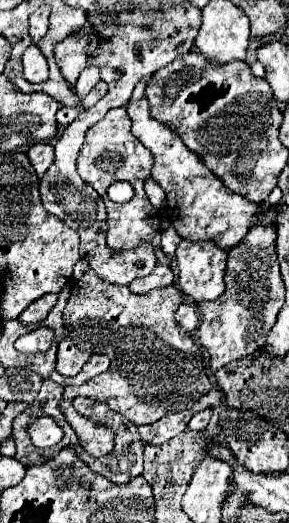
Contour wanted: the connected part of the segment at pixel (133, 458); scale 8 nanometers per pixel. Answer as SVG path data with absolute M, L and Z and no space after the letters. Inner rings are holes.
M115 423L115 447L105 457L91 457L85 449L77 455L93 469L95 473L107 477L113 483L127 483L129 479L143 473L143 441L133 423Z

